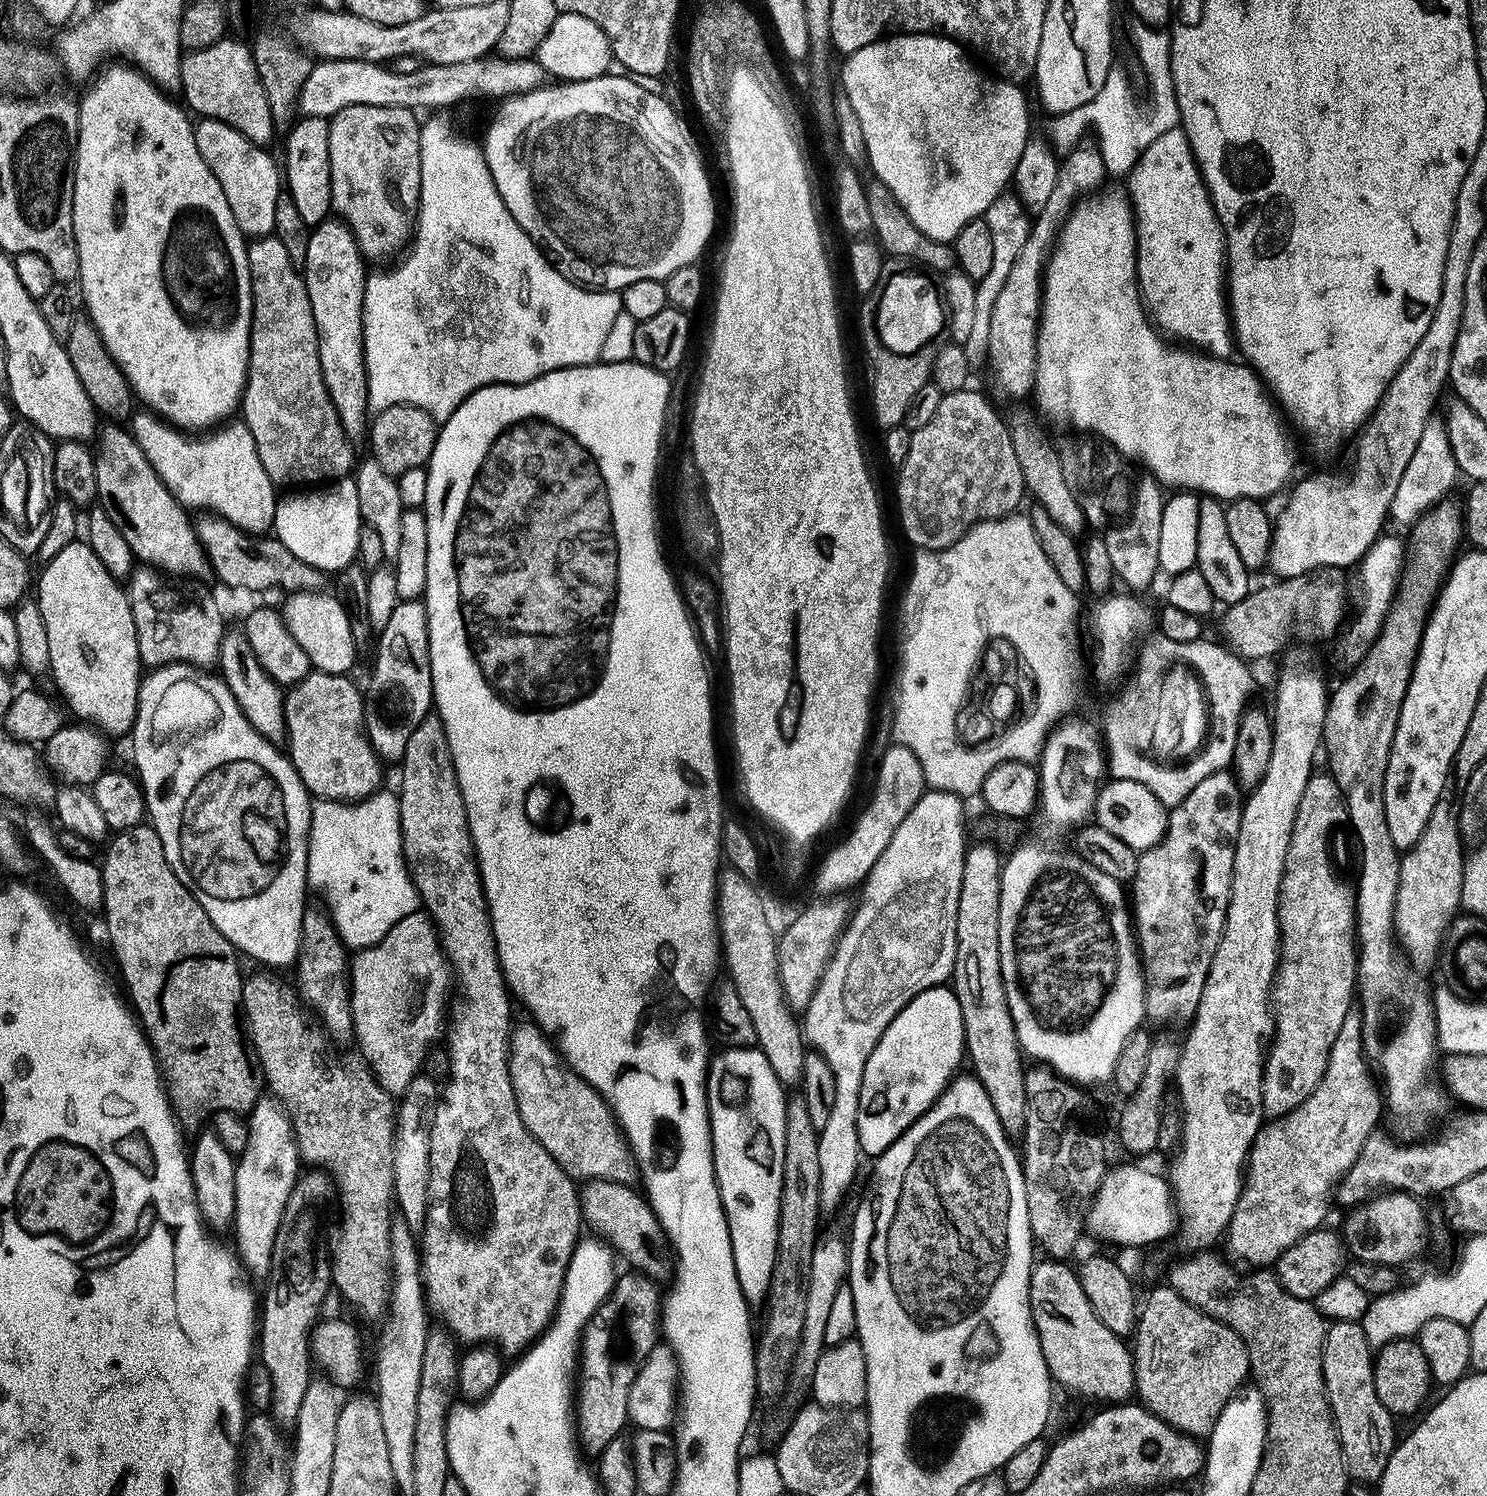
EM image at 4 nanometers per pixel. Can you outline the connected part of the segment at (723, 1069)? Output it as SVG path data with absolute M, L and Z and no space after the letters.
M724 1048L720 1053L716 1053L711 1057L708 1066L708 1117L710 1118L710 1130L712 1131L712 1157L714 1158L714 1170L716 1171L716 1181L718 1182L718 1190L720 1191L720 1197L722 1198L722 1206L724 1207L724 1213L726 1214L726 1222L728 1223L728 1229L730 1230L730 1246L734 1250L734 1270L738 1274L738 1286L742 1286L742 1294L746 1298L749 1309L756 1310L756 1308L763 1309L765 1307L768 1291L772 1285L772 1275L774 1274L774 1266L776 1265L776 1255L778 1254L778 1228L780 1226L780 1203L782 1202L783 1190L784 1190L784 1163L786 1162L786 1114L788 1113L788 1101L789 1097L786 1093L786 1088L781 1084L778 1076L771 1069L769 1059L766 1058L763 1051L759 1048Z

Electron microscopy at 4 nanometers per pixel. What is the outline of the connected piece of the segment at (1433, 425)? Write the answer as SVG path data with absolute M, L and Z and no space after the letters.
M1438 418L1428 420L1426 427L1422 430L1421 441L1418 442L1406 471L1395 490L1395 496L1391 500L1389 515L1406 524L1413 523L1423 516L1429 508L1432 508L1438 501L1445 499L1451 492L1456 476L1459 475L1459 468L1454 462L1453 451L1450 450L1448 429L1443 421Z

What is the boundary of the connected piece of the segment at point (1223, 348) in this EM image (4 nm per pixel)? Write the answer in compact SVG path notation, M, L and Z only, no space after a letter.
M1177 126L1174 130L1168 130L1161 137L1146 148L1140 155L1138 162L1129 172L1126 187L1126 195L1132 201L1132 214L1136 217L1136 283L1140 285L1140 294L1154 321L1155 327L1159 329L1165 337L1176 342L1183 342L1193 349L1199 350L1207 355L1217 358L1228 358L1234 352L1234 333L1232 330L1232 317L1228 310L1228 298L1226 295L1226 245L1224 243L1224 231L1220 225L1220 219L1216 217L1216 211L1212 205L1212 199L1208 193L1208 188L1201 178L1200 168L1193 158L1192 147L1189 144L1188 135L1183 127Z

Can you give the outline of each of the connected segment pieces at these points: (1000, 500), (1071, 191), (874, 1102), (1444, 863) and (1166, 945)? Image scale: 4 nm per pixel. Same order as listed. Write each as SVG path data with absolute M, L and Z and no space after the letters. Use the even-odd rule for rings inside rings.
M965 386L957 392L943 393L938 402L938 410L934 410L934 418L926 422L926 426L915 429L910 438L910 450L907 451L906 460L898 467L900 477L896 480L896 508L900 511L900 528L904 536L913 544L913 549L925 552L940 552L949 548L958 538L966 535L969 528L973 528L983 520L998 520L1001 516L1010 516L1017 511L1020 499L1025 499L1026 489L1022 478L1022 466L1018 466L1018 454L1014 454L1014 442L1010 438L1010 430L1003 415L996 413L996 408L980 392L971 392L971 387Z
M1077 146L1063 157L1060 164L1058 182L1047 199L1042 212L1034 216L1026 242L1014 261L1014 266L995 299L993 314L990 319L989 352L987 367L991 370L996 384L1009 396L1018 402L1022 396L1031 397L1036 385L1036 335L1040 329L1040 302L1042 299L1042 281L1044 266L1056 235L1064 224L1069 212L1076 207L1078 201L1085 194L1092 194L1101 187L1106 179L1104 163L1100 152L1094 146ZM1084 192L1084 193L1083 193Z
M951 987L922 990L922 994L906 1002L894 1022L886 1026L874 1050L870 1050L870 1058L866 1058L866 1070L862 1070L862 1094L858 1094L858 1142L861 1153L869 1158L882 1155L915 1120L930 1111L934 1102L961 1071L960 1063L965 1063L965 1060L962 1006L958 1006L958 998Z
M1445 794L1434 806L1422 838L1402 855L1395 902L1394 930L1413 967L1430 968L1439 961L1444 934L1460 908L1466 854L1462 852L1459 795Z
M1228 770L1212 773L1199 782L1180 805L1169 811L1168 828L1160 843L1139 853L1136 877L1130 881L1130 912L1134 917L1140 963L1144 965L1144 1010L1147 1019L1156 1024L1172 1024L1175 1020L1188 1022L1198 1010L1228 917L1241 811L1242 789L1235 775Z

